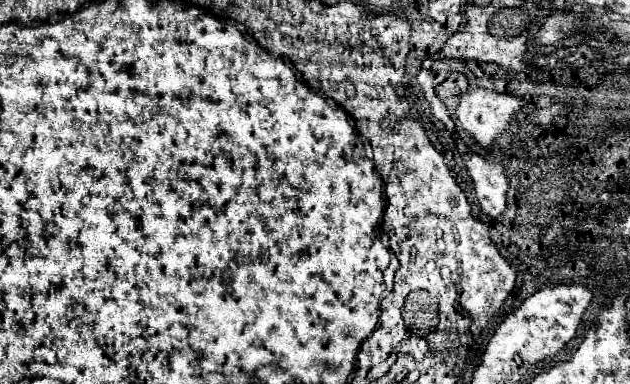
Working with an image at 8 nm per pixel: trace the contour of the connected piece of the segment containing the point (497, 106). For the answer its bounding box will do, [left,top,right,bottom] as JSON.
[457,85,525,149]

